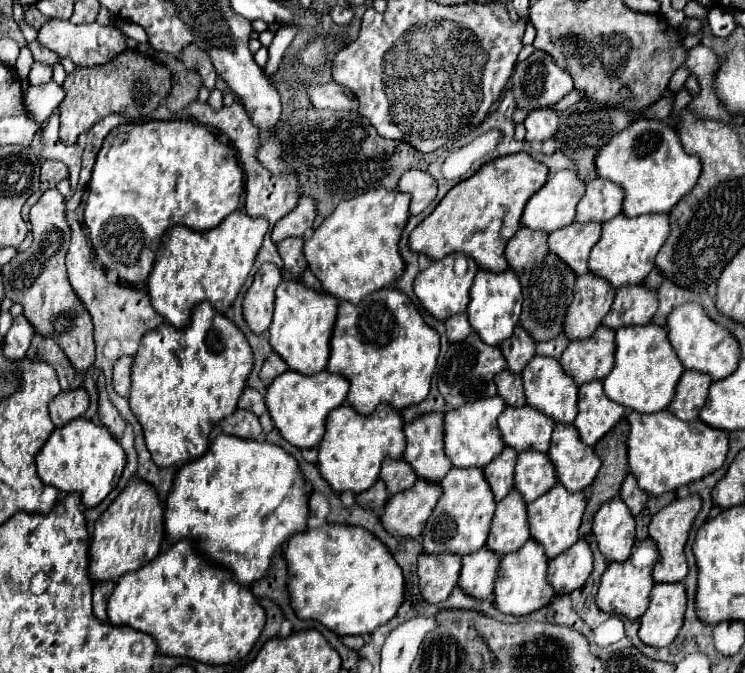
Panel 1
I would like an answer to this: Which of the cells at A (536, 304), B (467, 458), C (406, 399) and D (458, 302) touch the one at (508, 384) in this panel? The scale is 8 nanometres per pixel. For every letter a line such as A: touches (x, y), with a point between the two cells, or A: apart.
A: apart
B: touches (501, 399)
C: apart
D: apart

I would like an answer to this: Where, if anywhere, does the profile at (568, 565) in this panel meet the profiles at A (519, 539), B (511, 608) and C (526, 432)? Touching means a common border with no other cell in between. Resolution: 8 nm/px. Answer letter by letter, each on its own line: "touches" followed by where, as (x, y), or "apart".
A: apart
B: touches (547, 580)
C: apart

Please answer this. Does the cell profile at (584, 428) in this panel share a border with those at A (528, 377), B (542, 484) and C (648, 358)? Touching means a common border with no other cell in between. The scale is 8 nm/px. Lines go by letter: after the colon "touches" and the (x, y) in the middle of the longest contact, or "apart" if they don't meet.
A: touches (576, 405)
B: apart
C: touches (611, 398)

